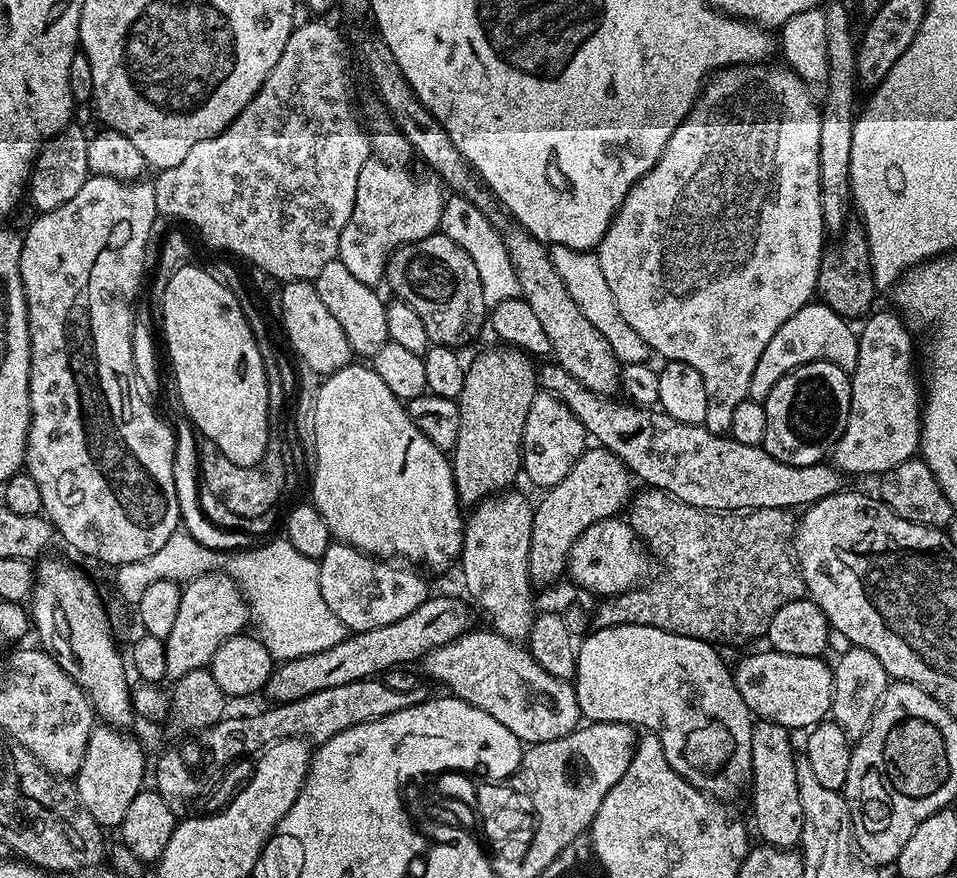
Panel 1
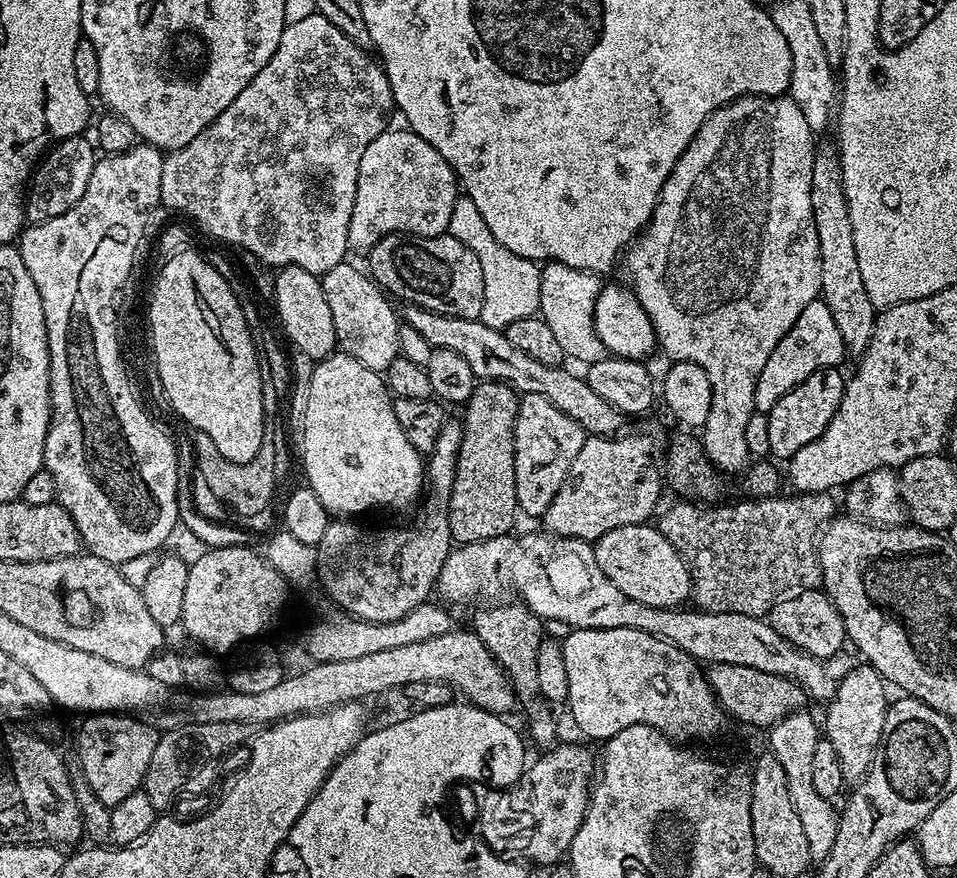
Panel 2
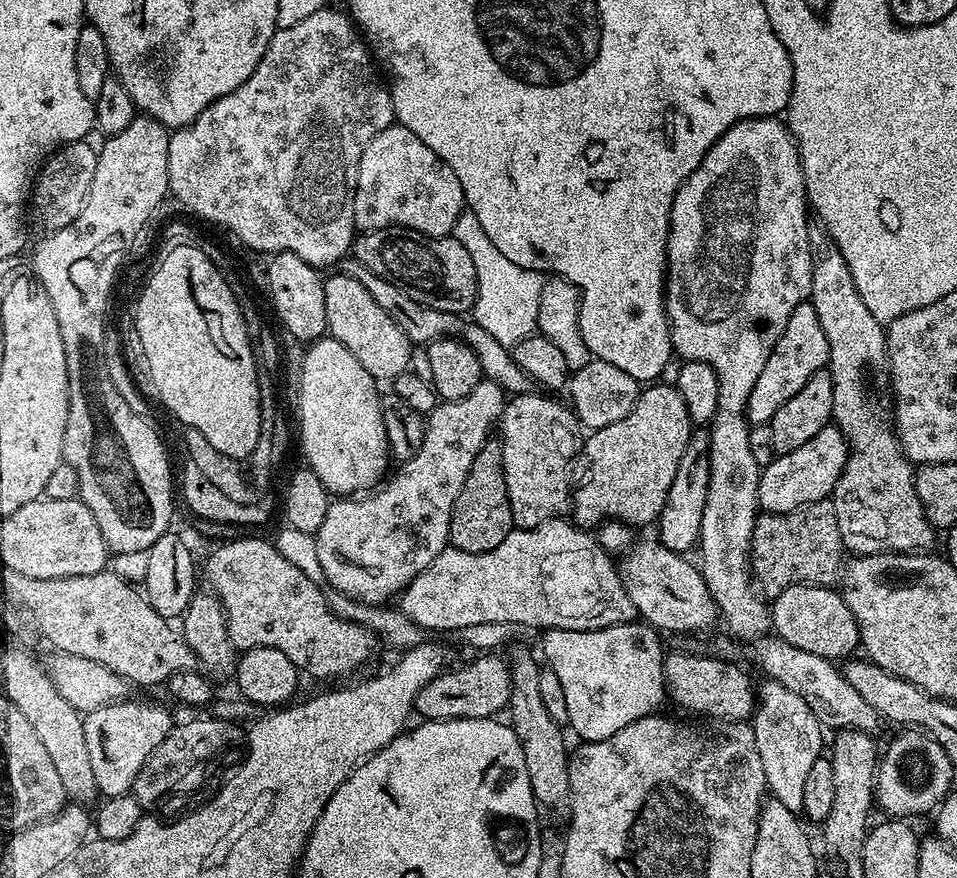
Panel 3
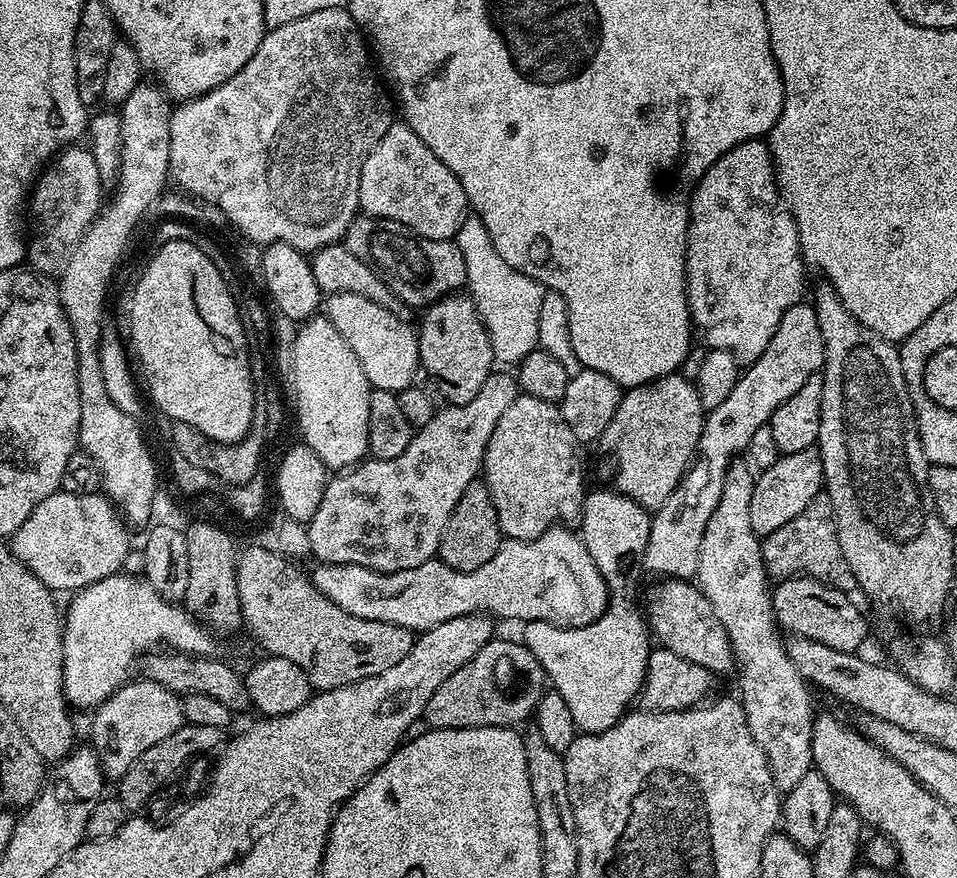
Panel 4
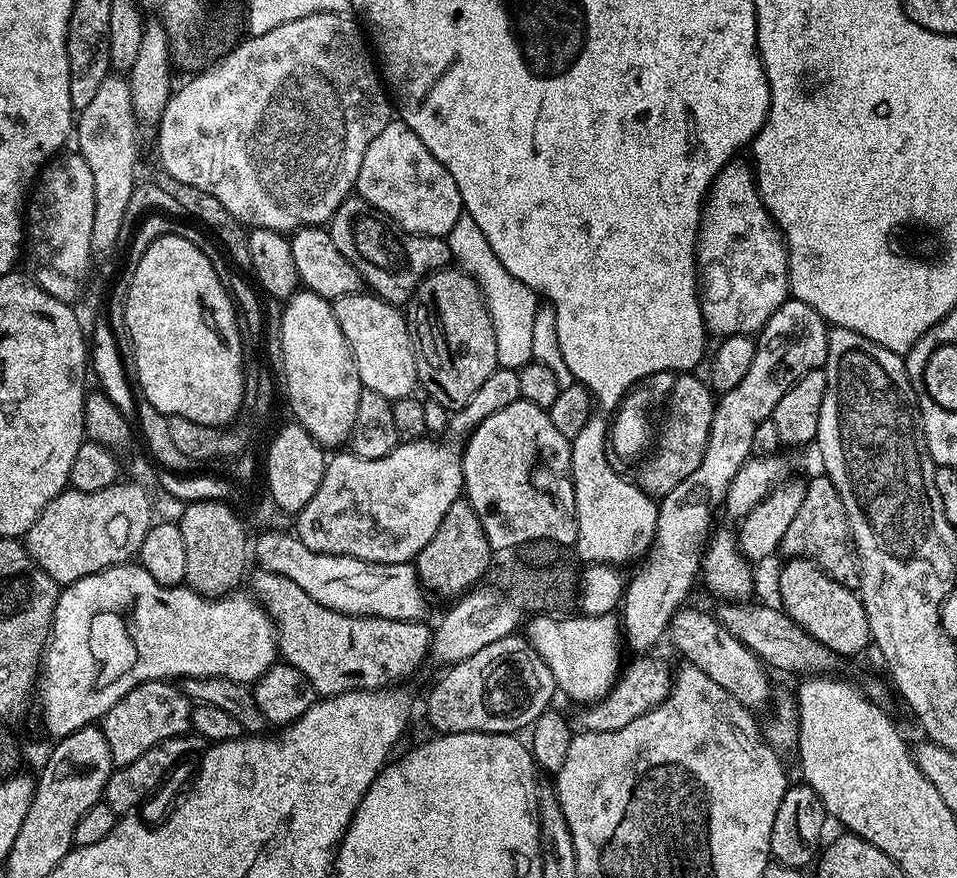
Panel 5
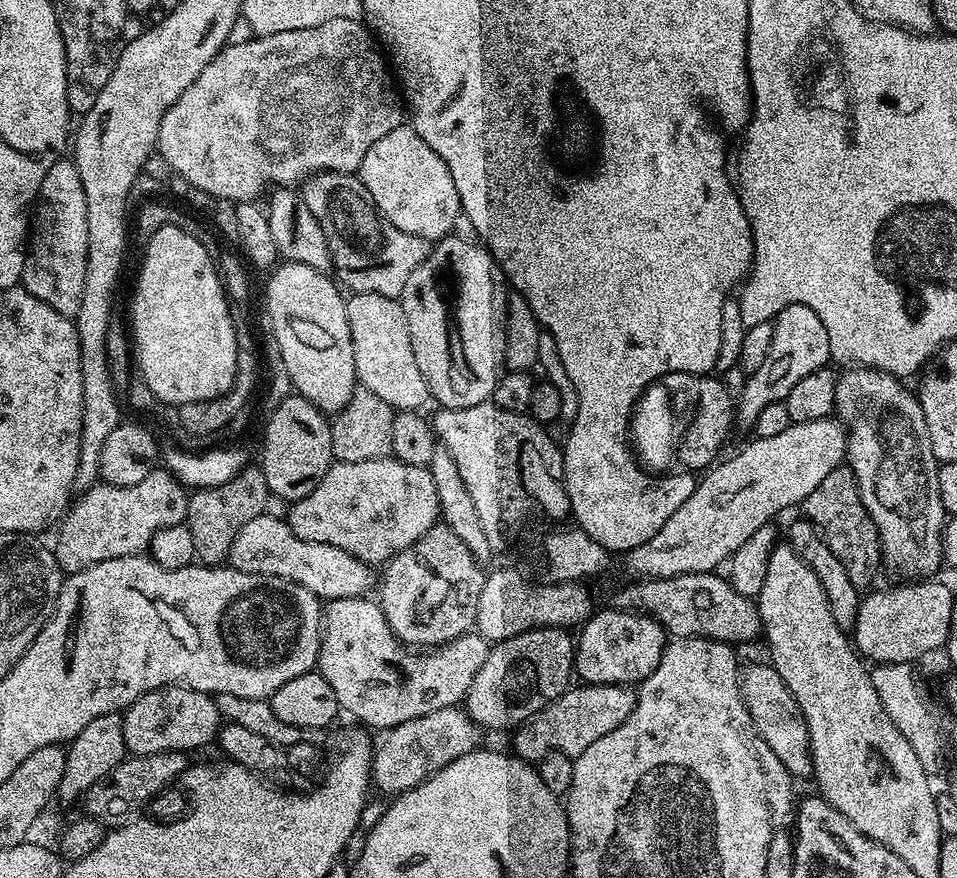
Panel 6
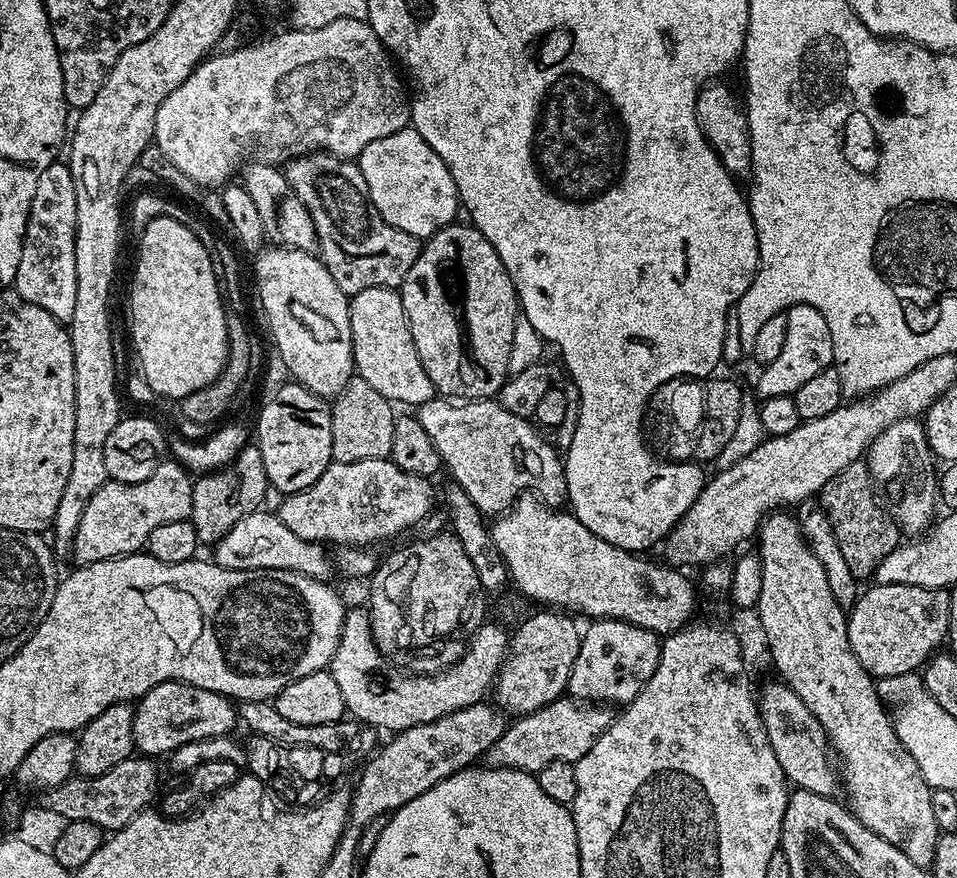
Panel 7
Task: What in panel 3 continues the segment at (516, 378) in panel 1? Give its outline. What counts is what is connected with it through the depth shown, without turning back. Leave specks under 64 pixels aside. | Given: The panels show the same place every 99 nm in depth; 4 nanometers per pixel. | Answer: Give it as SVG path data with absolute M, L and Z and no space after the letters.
M490 438L482 446L482 450L478 450L478 458L474 458L474 466L470 466L466 482L462 482L462 494L458 494L454 510L450 514L448 542L458 550L482 554L486 550L494 550L494 546L499 546L502 538L509 536L512 531L514 525L502 470L502 450L499 439Z

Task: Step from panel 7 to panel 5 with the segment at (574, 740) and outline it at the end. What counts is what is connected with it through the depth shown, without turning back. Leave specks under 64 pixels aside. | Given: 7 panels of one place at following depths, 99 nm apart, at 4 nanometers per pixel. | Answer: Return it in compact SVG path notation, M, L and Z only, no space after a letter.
M646 654L636 658L632 665L625 667L617 675L616 683L599 697L595 702L589 703L576 716L575 727L581 732L609 732L622 730L622 726L630 726L634 718L646 714L654 706L661 704L672 687L674 678L673 669L668 669L664 660L659 660L656 654Z

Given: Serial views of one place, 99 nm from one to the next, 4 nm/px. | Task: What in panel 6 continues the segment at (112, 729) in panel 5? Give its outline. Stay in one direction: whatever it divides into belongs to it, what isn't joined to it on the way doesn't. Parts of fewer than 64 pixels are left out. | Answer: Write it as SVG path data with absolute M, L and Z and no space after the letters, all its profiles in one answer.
M165 686L142 694L131 706L123 709L125 749L133 756L159 752L186 752L212 744L222 717L216 701L209 693L195 692L189 688Z

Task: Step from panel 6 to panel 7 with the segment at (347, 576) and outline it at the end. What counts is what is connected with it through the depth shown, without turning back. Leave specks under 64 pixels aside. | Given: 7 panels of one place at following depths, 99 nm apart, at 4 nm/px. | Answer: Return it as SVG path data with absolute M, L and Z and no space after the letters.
M262 509L251 512L246 518L236 522L230 531L217 541L214 551L216 551L213 556L214 562L224 569L294 570L315 577L320 571L320 564L314 559L315 543L298 538L298 534L286 530L279 515Z

